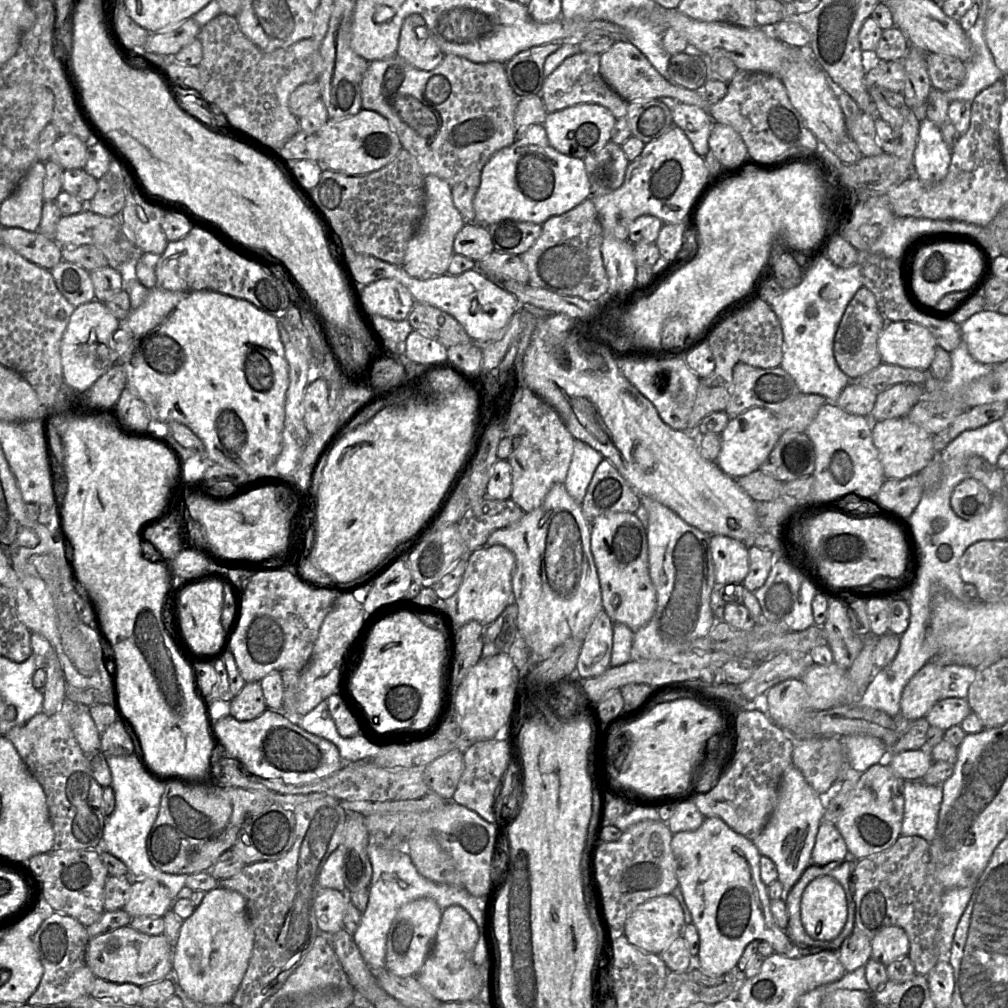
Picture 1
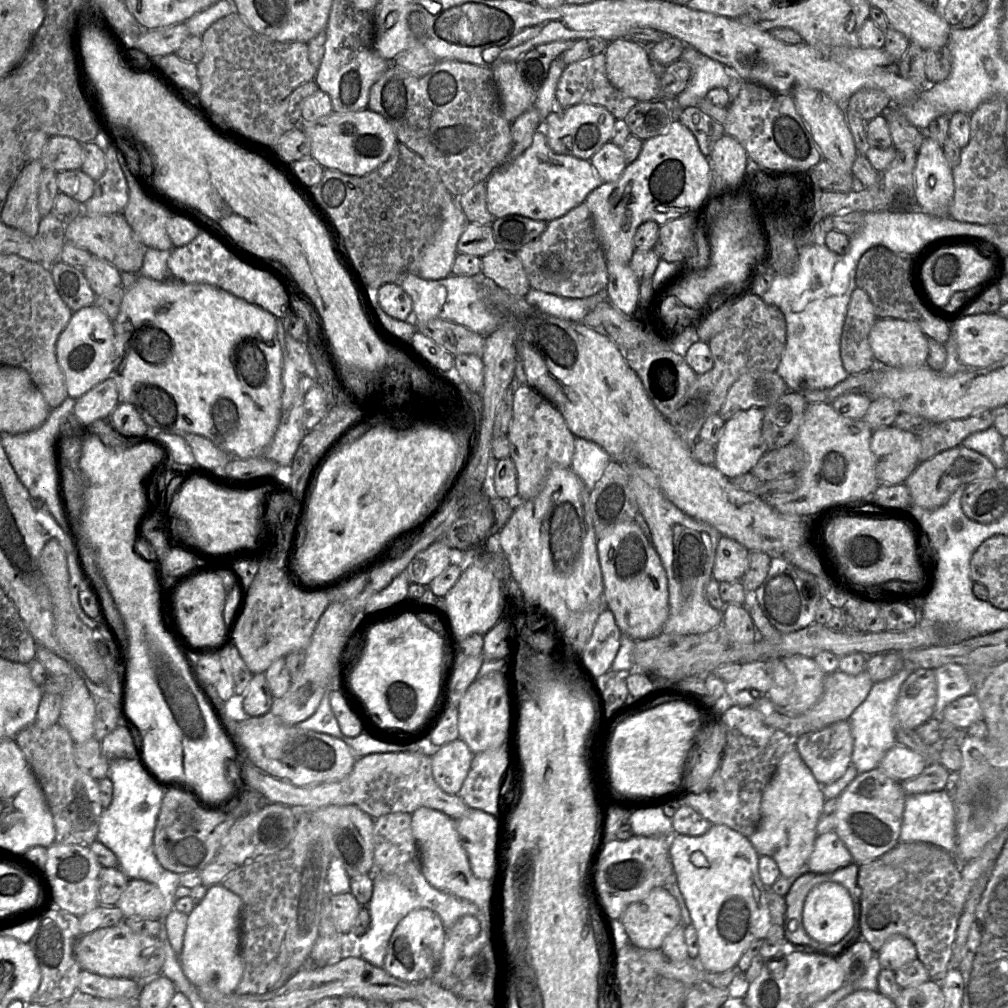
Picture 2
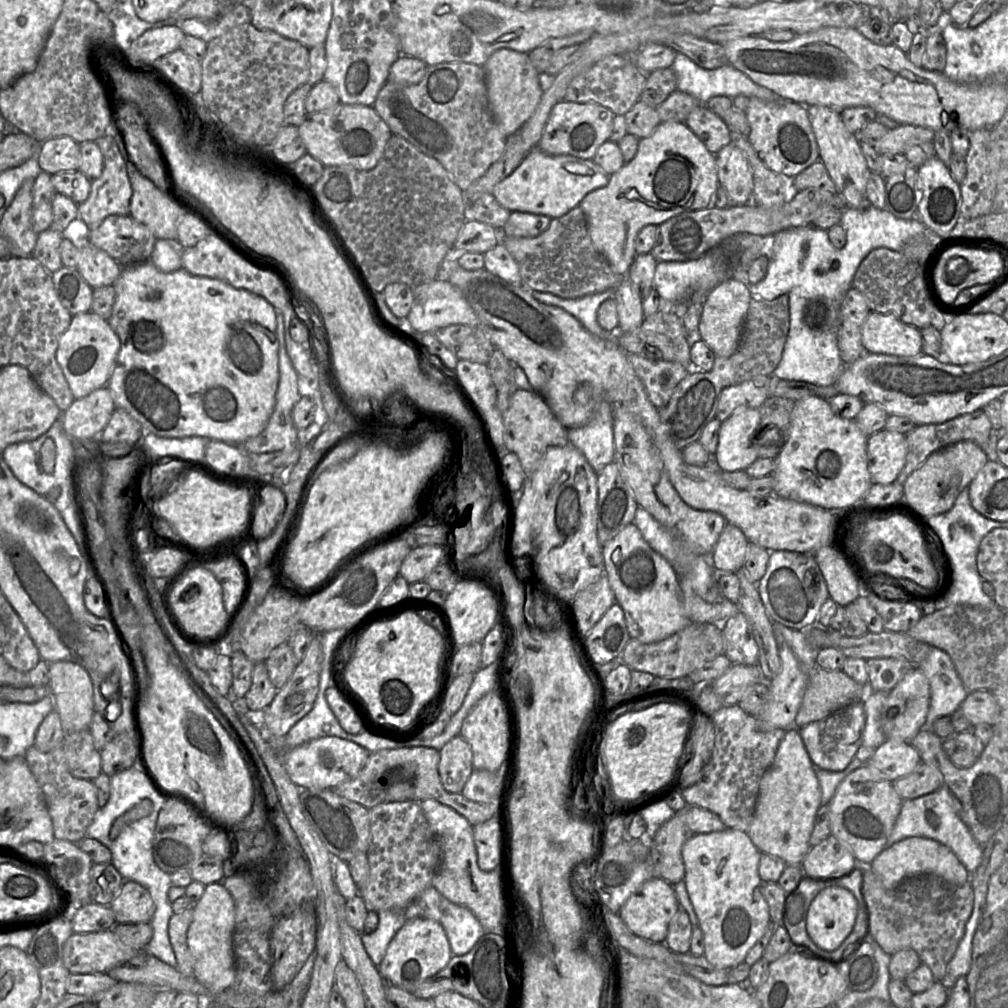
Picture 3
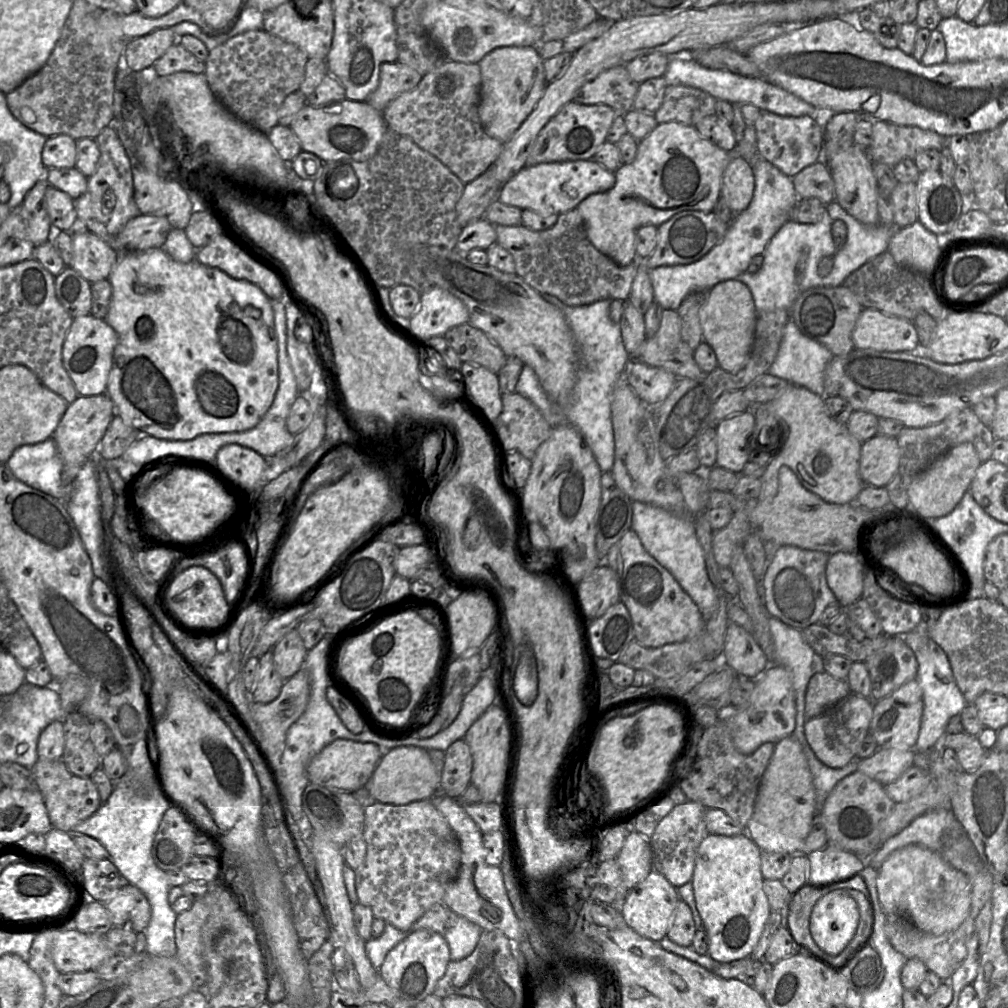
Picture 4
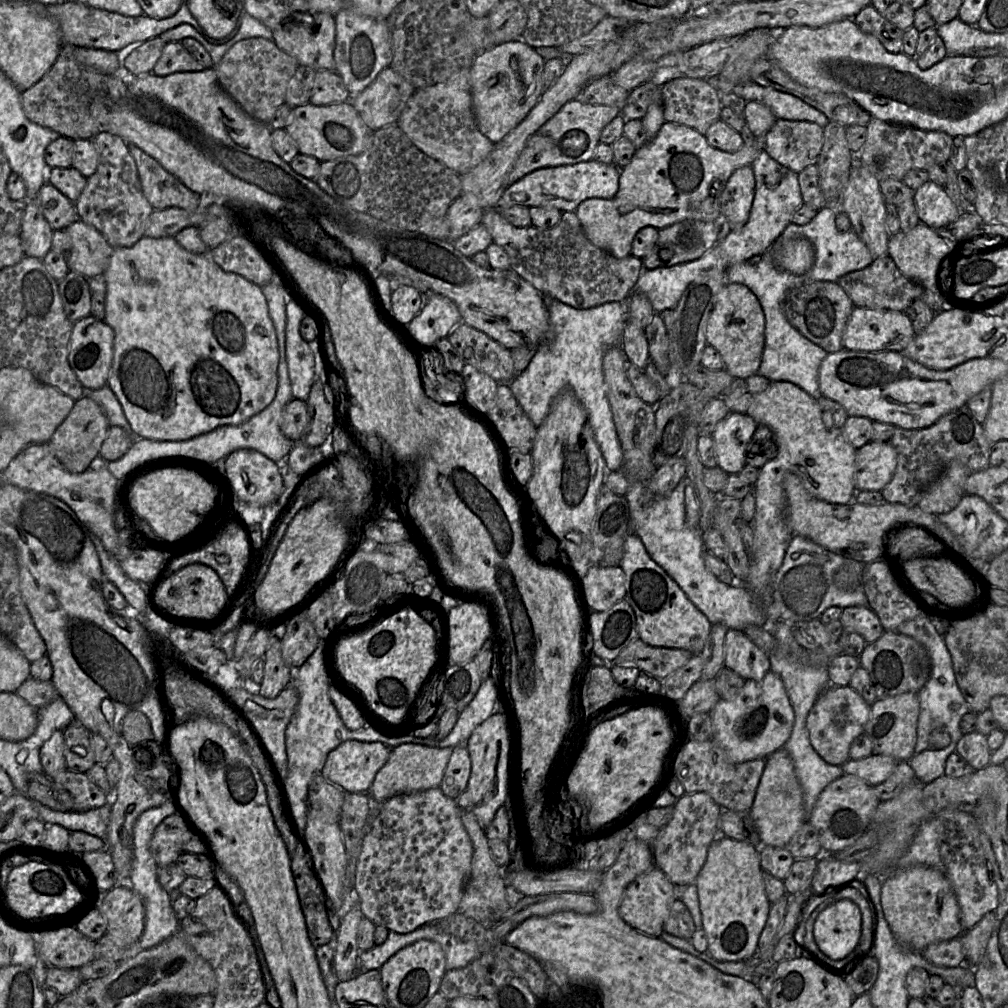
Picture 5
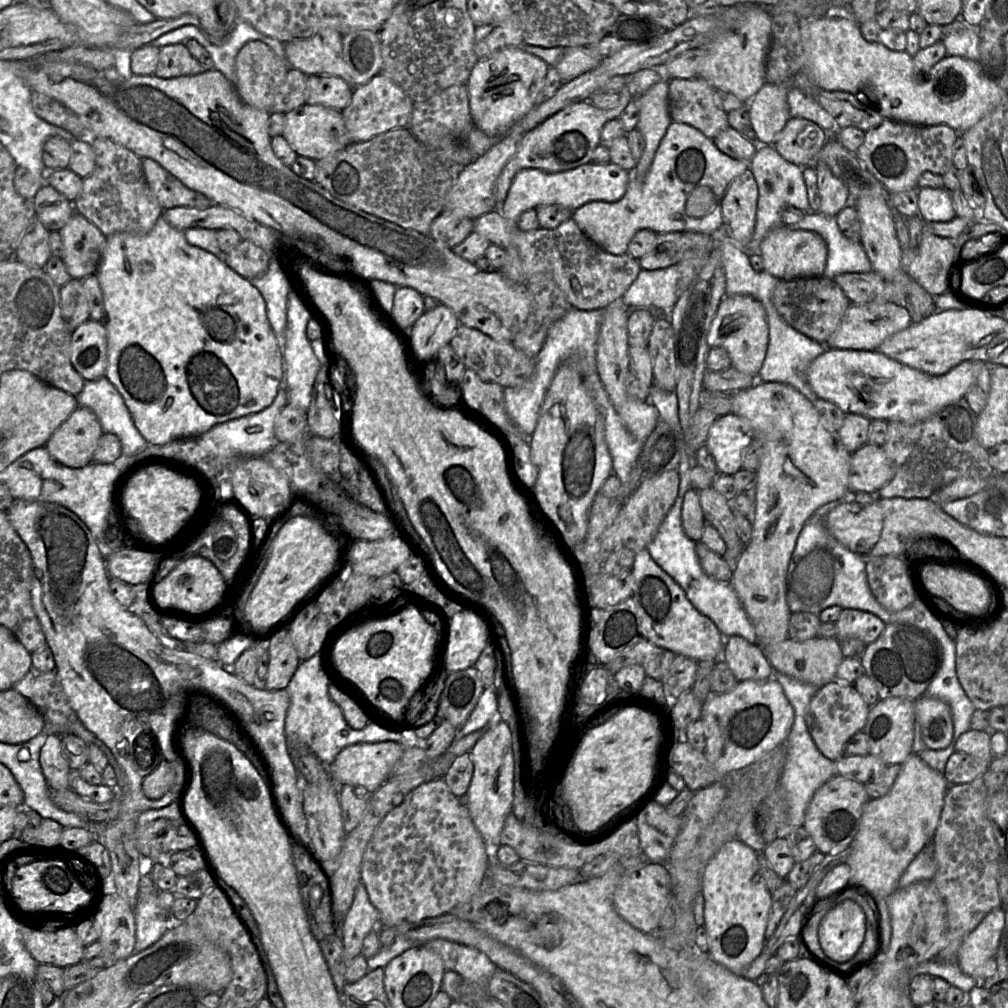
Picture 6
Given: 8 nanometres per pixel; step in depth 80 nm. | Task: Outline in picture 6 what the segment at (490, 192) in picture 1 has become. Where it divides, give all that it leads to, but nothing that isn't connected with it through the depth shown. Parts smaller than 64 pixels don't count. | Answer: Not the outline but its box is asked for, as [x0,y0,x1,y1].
[496,162,631,225]

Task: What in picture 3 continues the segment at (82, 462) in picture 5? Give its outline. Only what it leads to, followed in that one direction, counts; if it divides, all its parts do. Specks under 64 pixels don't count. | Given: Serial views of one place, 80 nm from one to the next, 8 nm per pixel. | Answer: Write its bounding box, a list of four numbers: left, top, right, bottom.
[62,386,115,441]

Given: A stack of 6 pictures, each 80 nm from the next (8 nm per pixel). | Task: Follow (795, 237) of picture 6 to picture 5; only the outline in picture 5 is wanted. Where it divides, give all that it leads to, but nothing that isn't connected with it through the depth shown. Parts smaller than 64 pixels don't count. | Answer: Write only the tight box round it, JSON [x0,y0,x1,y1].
[769,238,815,275]

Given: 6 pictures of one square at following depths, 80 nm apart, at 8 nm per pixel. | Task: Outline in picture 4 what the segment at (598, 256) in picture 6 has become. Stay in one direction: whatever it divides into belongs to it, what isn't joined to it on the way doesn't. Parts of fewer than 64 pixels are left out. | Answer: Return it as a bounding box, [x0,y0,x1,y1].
[494,208,640,306]

